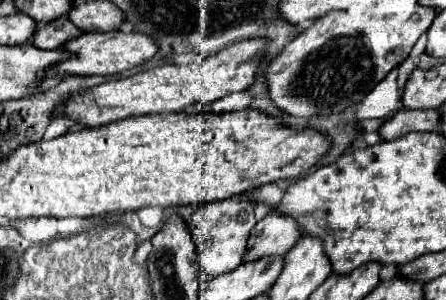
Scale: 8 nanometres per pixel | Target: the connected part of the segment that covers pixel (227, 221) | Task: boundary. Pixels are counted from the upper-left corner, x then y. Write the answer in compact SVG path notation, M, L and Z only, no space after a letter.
M231 197L227 201L215 201L197 207L189 219L189 229L193 243L197 247L197 263L201 271L217 277L237 269L243 261L243 245L247 245L247 237L253 227L255 227L253 203L247 199L237 201L237 197Z

